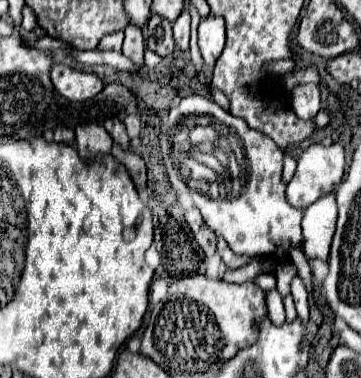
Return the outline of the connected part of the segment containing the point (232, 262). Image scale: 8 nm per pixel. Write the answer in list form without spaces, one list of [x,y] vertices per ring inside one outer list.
[[[218,238],[218,254],[222,256],[222,262],[226,264],[226,268],[228,268],[228,270],[242,268],[242,266],[246,266],[246,264],[250,262],[250,258],[234,254],[234,252],[230,250],[230,246],[226,246],[226,240],[222,240],[222,238]]]

